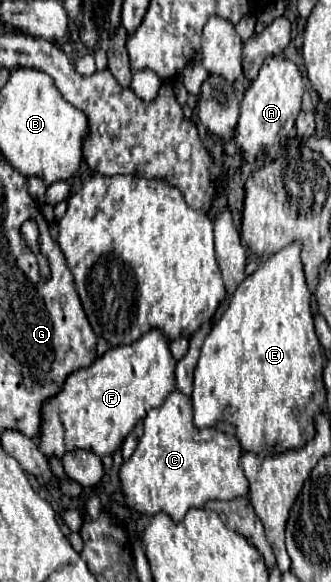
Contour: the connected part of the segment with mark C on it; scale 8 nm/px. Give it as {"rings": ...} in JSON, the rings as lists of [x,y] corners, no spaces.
{"rings":[[[173,391],[161,407],[155,407],[145,415],[137,449],[119,469],[125,505],[131,511],[149,517],[163,511],[175,523],[181,523],[191,507],[203,507],[213,499],[245,497],[247,479],[239,467],[241,453],[239,441],[233,435],[225,435],[217,429],[197,431],[193,427],[191,399]]]}

